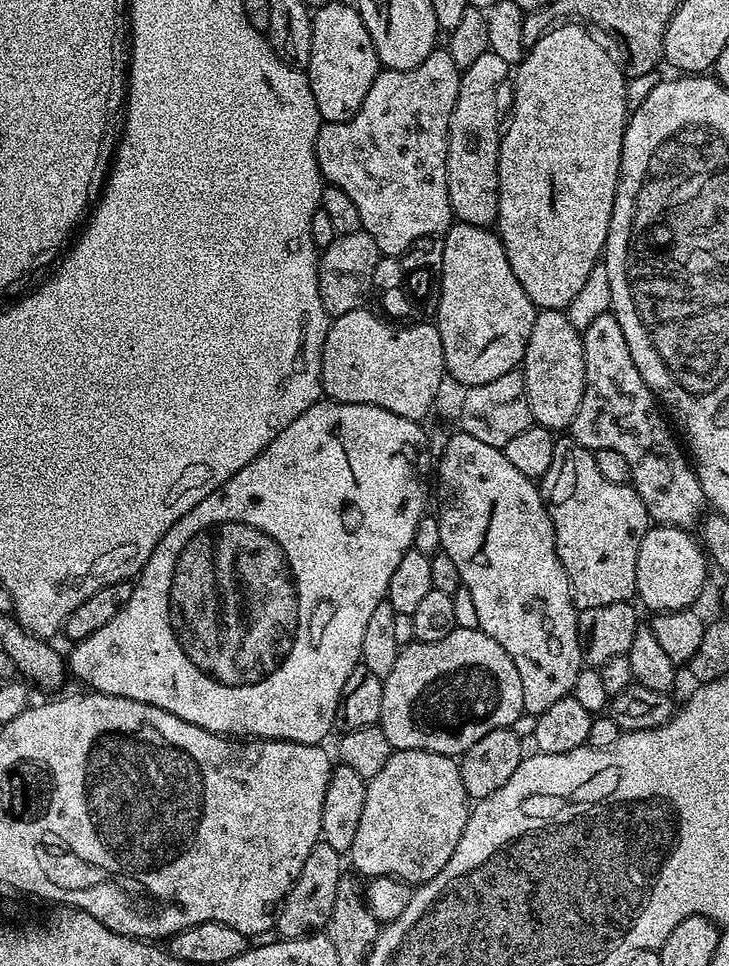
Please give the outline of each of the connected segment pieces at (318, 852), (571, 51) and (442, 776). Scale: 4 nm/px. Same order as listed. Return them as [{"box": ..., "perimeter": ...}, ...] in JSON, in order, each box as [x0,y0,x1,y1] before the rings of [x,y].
[{"box":[274,842,344,940],"perimeter":[[[317,842],[314,850],[306,858],[302,865],[302,874],[292,884],[292,888],[284,895],[282,907],[277,911],[274,932],[277,937],[285,940],[296,940],[299,936],[309,935],[313,930],[325,927],[334,910],[334,906],[341,899],[340,875],[344,872],[342,854]]]},{"box":[495,22,630,309],"perimeter":[[[560,22],[548,29],[544,35],[534,42],[532,48],[523,53],[524,61],[520,69],[514,72],[514,91],[510,115],[506,127],[500,137],[500,157],[498,158],[498,178],[500,179],[500,197],[498,198],[498,214],[495,231],[502,246],[506,250],[506,258],[510,258],[510,270],[514,270],[514,278],[522,282],[522,290],[535,304],[537,309],[567,309],[580,296],[580,291],[588,284],[592,271],[597,271],[604,255],[604,243],[610,230],[610,218],[614,210],[614,198],[620,181],[620,163],[622,162],[622,138],[628,125],[630,101],[628,98],[628,80],[623,68],[616,63],[607,48],[603,48],[599,39],[583,23]]]},{"box":[350,748,470,886],"perimeter":[[[401,748],[393,751],[386,766],[382,766],[367,785],[366,806],[362,806],[358,835],[354,837],[350,853],[353,866],[364,878],[396,876],[413,886],[425,884],[446,866],[446,862],[450,862],[450,854],[454,854],[454,846],[458,846],[458,838],[462,838],[462,830],[466,830],[470,801],[462,786],[459,763],[450,756]]]}]

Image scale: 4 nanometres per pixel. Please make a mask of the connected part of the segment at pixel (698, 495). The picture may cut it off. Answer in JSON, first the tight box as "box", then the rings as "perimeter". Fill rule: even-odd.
{"box":[570,310,706,529],"perimeter":[[[608,310],[596,312],[593,315],[593,322],[584,328],[582,335],[585,388],[581,405],[578,406],[570,425],[572,439],[593,450],[597,448],[618,450],[618,454],[626,457],[626,462],[632,471],[631,485],[642,498],[648,511],[648,519],[653,525],[665,524],[675,528],[695,529],[706,512],[704,491],[699,478],[696,477],[696,469],[686,455],[677,433],[675,431],[672,433],[668,429],[669,421],[661,405],[646,386],[646,382],[642,382],[642,374],[638,374],[638,366],[634,366],[634,358],[630,358],[630,346],[626,346],[626,337],[622,335],[622,326],[618,326],[618,318]]]}

